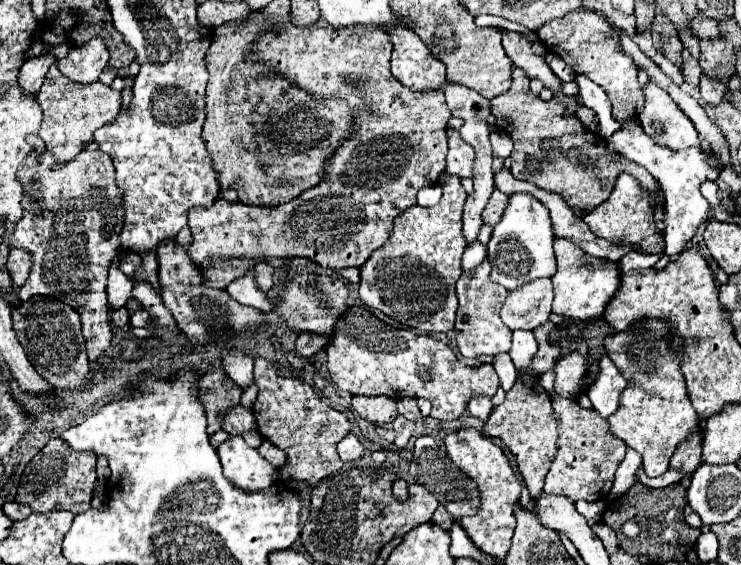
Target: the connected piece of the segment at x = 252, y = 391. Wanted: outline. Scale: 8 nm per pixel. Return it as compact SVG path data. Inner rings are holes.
M253 381L252 384L248 388L243 389L242 397L241 397L241 404L245 408L252 410L254 402L256 401L256 398L257 398L257 393L258 393L258 388L255 382Z

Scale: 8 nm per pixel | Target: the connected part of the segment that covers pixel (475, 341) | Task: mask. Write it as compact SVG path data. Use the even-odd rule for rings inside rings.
M484 260L472 274L462 274L456 284L458 294L458 316L454 324L454 334L458 342L458 350L464 358L480 358L494 356L510 350L512 330L500 320L500 308L508 298L508 290L490 280L490 264Z

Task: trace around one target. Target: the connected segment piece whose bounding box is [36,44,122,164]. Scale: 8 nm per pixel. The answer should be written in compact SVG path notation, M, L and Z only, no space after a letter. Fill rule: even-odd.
M56 44L46 52L48 56L54 58L54 64L48 70L48 74L44 78L44 86L36 96L36 102L40 104L42 114L44 114L44 120L40 126L40 138L44 140L46 150L52 152L52 156L56 156L58 164L72 160L82 150L82 146L92 140L92 132L96 128L112 122L122 108L120 92L112 90L110 86L104 86L100 82L82 86L60 74L58 58L64 58L68 54L68 50L70 50L68 44Z

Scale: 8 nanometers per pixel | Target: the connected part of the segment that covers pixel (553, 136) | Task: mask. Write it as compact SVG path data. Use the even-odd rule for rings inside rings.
M514 66L510 90L492 98L490 106L496 118L496 128L508 134L514 142L514 150L510 154L512 176L516 180L532 182L538 188L558 192L578 218L584 218L598 204L608 200L618 174L624 170L632 174L644 190L658 194L658 184L646 168L630 160L624 162L620 154L608 152L606 140L584 130L582 124L568 116L556 100L542 102L538 96L534 96L530 92L530 80L520 68Z

